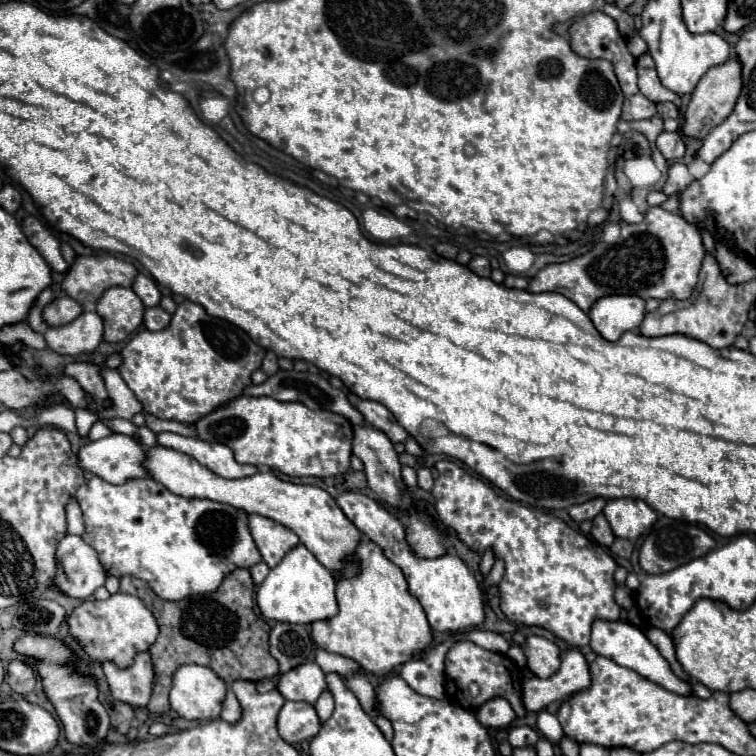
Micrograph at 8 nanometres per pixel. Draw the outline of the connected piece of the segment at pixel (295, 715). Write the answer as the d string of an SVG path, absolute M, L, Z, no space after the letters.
M285 701L277 719L277 727L279 727L279 735L287 743L299 743L303 739L315 737L321 727L321 721L313 705Z

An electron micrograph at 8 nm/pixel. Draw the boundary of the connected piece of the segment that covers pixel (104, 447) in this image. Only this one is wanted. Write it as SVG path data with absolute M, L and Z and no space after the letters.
M115 433L83 443L75 459L83 471L89 471L113 485L121 485L133 477L147 477L147 471L143 469L145 451L129 435Z

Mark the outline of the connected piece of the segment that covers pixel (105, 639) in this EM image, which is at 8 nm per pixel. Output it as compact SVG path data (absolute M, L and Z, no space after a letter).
M115 593L105 601L83 601L67 617L71 635L79 639L91 661L117 661L117 665L129 665L133 653L147 651L157 639L157 621L153 613L143 605L139 597Z

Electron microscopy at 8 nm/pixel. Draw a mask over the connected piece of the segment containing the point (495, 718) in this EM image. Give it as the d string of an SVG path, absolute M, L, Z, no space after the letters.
M495 697L493 701L487 701L479 711L477 719L483 727L507 727L515 721L515 713L507 701L501 701L501 697Z

